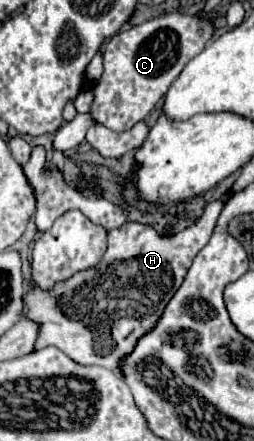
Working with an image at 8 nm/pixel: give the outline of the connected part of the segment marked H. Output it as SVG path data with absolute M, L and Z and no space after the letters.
M230 190L224 192L218 200L210 202L204 210L204 216L196 224L184 228L178 234L158 234L148 224L126 222L124 226L108 232L108 250L104 252L100 264L94 266L92 270L76 272L72 278L56 282L52 290L40 290L40 286L32 284L30 290L24 294L24 316L32 318L32 322L40 322L40 334L36 338L34 350L42 350L44 346L56 346L82 366L98 364L120 376L118 360L130 354L136 340L144 336L148 330L152 330L152 326L158 322L164 306L170 302L170 298L184 282L196 254L208 244L216 220L228 198L232 198Z

